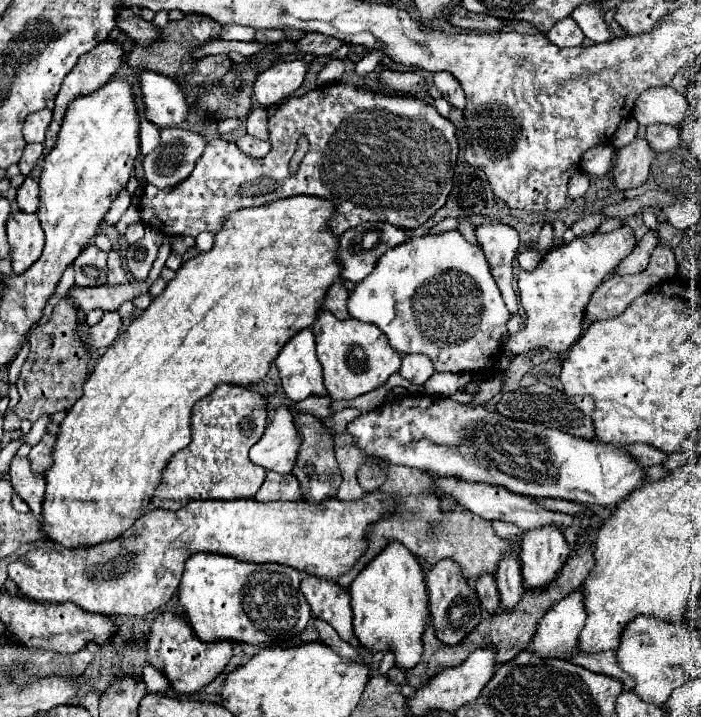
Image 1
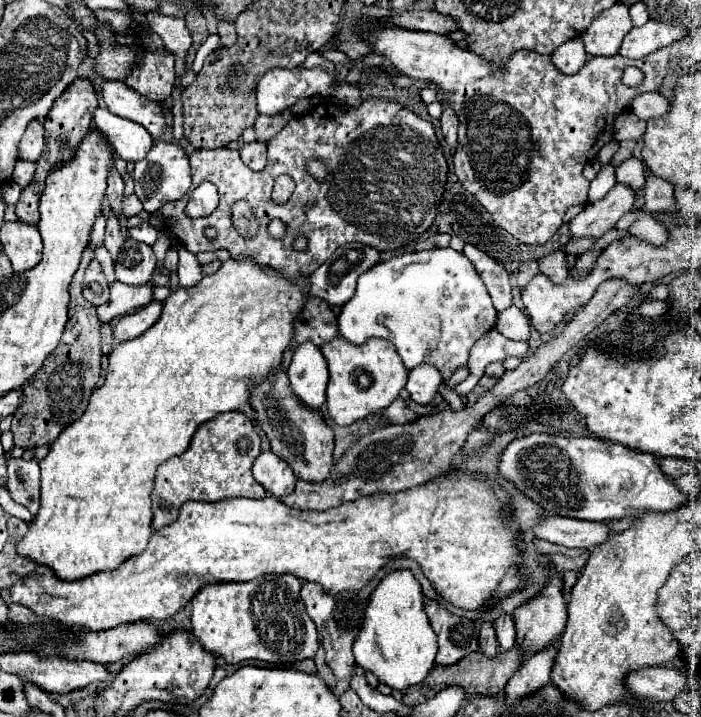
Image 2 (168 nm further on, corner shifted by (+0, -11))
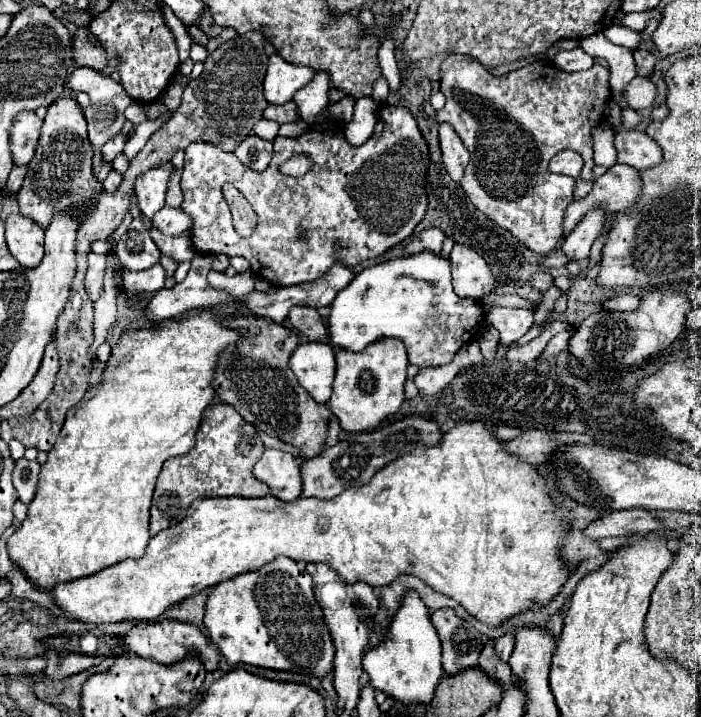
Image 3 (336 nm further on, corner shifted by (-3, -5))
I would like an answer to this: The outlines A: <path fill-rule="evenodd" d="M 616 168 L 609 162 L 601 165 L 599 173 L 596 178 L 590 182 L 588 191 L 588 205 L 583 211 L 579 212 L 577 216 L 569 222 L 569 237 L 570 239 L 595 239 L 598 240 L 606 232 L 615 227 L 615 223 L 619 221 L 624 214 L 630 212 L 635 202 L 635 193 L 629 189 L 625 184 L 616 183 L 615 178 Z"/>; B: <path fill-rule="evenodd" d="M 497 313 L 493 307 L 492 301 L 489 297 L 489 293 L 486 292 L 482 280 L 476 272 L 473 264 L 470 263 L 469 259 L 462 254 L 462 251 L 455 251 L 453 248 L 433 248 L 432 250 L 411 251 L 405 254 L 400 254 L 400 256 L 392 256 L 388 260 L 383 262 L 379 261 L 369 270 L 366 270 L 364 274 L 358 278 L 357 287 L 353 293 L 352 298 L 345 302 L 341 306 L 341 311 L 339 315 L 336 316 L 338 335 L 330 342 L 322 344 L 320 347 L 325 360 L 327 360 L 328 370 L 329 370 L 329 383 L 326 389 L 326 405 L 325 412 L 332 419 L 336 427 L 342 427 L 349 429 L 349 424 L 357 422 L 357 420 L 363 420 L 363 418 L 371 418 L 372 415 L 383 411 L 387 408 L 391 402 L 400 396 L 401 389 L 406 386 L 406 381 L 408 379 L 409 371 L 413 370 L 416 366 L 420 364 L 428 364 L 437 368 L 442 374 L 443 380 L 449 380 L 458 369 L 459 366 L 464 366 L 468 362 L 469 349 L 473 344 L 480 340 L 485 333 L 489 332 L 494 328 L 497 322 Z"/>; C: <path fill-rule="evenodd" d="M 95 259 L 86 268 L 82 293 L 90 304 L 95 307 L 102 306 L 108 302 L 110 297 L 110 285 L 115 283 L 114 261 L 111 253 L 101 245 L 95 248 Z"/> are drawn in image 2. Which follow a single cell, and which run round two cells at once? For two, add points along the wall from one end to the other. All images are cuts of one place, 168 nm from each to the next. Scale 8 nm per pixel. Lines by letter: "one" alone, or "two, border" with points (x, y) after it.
A: two, border (615, 182), (601, 199), (588, 203)
B: two, border (338, 335), (358, 346), (370, 338), (386, 339), (396, 349), (402, 363), (409, 370)
C: two, border (95, 258), (103, 272), (109, 285)

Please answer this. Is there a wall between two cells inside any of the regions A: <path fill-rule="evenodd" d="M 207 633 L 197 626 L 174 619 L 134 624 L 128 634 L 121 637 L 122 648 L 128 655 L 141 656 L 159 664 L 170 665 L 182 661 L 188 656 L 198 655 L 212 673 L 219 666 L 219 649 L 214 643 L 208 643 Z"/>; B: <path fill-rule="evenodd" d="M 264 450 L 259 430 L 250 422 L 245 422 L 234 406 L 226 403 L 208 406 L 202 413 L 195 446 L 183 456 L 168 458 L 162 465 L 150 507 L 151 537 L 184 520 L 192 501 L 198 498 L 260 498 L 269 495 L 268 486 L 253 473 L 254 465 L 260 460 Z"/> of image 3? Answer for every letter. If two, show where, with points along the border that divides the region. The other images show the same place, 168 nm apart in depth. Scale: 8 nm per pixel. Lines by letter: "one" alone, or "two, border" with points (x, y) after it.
A: one
B: one

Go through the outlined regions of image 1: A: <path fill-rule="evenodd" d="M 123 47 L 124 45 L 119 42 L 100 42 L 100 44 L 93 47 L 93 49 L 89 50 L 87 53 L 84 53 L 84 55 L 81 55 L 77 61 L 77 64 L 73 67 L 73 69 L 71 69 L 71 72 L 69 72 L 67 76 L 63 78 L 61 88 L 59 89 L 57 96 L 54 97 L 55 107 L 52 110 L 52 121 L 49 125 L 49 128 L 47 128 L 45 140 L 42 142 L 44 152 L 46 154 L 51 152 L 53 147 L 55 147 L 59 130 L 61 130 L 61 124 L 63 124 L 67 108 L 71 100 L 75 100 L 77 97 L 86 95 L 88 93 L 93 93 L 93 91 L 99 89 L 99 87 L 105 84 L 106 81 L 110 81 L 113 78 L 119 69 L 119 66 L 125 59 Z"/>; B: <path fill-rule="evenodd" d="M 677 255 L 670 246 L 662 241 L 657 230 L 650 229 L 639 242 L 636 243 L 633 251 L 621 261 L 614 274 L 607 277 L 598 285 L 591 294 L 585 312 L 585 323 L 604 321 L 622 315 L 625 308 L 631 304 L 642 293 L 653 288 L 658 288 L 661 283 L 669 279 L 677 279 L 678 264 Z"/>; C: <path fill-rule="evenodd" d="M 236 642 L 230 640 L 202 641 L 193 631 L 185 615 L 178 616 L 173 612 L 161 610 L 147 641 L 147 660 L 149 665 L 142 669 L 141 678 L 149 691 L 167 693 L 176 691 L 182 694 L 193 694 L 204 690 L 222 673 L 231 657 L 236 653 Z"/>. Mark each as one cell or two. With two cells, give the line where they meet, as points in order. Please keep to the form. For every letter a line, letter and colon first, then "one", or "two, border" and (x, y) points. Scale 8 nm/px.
A: one
B: two, border (662, 241), (652, 251), (648, 262), (639, 272), (633, 274), (614, 274)
C: two, border (149, 664), (158, 668), (168, 678), (172, 688)

